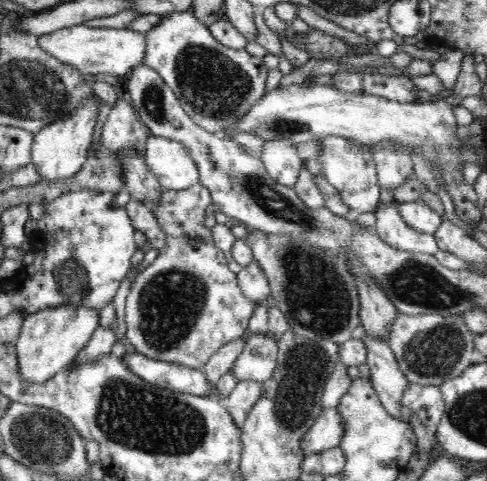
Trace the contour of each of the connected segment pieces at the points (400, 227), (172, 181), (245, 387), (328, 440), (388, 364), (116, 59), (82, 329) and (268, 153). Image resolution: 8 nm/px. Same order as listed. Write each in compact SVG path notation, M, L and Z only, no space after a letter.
M393 201L388 206L377 206L375 211L378 237L390 243L397 250L405 252L422 252L435 256L438 252L436 237L421 233L408 226L408 223L398 215L398 203Z
M148 137L147 168L163 189L186 190L199 183L199 171L186 146L171 138Z
M241 380L230 392L225 406L239 429L244 426L248 413L257 404L260 392L262 392L262 382L254 380Z
M338 408L322 410L312 428L306 432L304 440L300 442L300 451L306 456L338 447L342 436L344 436L344 419Z
M361 328L356 335L366 343L366 362L370 368L370 381L376 397L390 418L408 422L412 411L402 405L402 396L408 390L410 381L399 369L388 340L372 338Z
M84 23L66 27L37 37L39 47L62 62L71 64L84 74L112 74L120 79L128 77L134 65L143 63L146 50L145 34L134 30L118 28L88 27Z
M74 303L47 306L28 315L24 319L19 337L14 342L20 377L32 383L42 384L59 373L86 346L92 333L99 327L98 320L100 320L98 310L76 306Z
M284 140L264 142L260 159L270 179L286 187L294 187L303 169L296 146Z

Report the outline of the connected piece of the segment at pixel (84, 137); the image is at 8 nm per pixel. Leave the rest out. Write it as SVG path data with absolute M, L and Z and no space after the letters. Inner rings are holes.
M96 96L86 98L67 118L48 124L34 136L31 147L31 164L44 181L72 179L86 163L97 123L98 103Z

